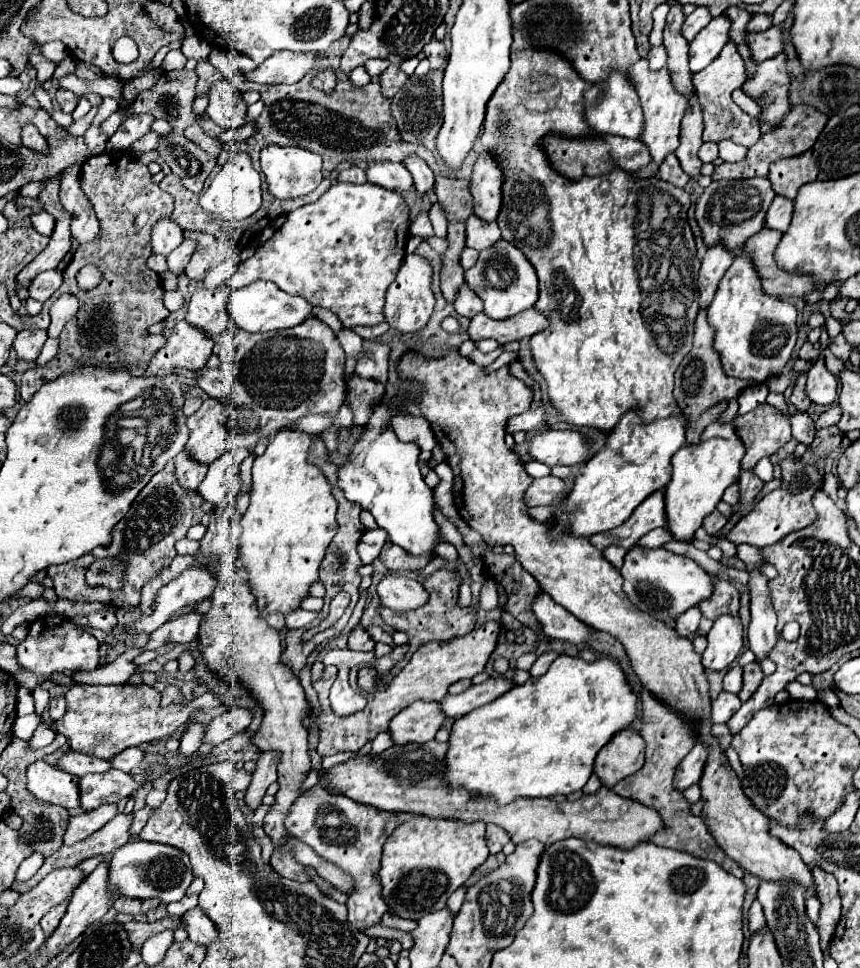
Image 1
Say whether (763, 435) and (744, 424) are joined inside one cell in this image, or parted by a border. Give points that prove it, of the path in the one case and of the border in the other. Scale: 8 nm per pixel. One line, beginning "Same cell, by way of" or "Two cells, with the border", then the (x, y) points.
Same cell, by way of (753, 430)

